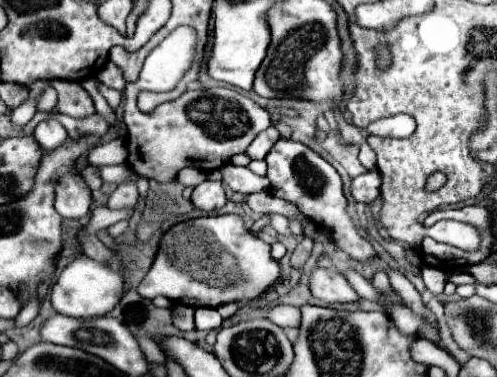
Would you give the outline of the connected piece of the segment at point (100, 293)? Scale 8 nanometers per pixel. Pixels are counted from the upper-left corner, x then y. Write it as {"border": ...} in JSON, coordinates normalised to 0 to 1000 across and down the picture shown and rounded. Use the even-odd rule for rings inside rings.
{"border":[[[169,674],[157,679],[149,695],[141,695],[129,721],[117,732],[109,764],[105,764],[105,817],[117,833],[145,838],[145,844],[193,844],[217,833],[245,790],[249,764],[249,732],[221,716],[217,706],[189,695],[185,684],[173,684]]]}

